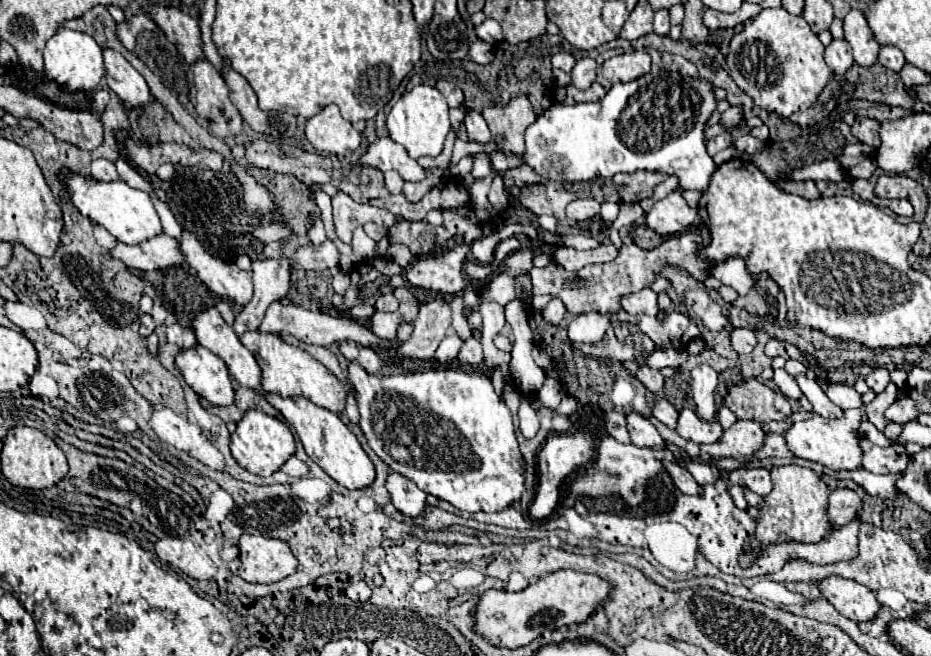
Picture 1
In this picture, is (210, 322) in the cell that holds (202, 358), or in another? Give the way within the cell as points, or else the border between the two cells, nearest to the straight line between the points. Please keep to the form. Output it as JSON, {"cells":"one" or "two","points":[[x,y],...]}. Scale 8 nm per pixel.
{"cells":"two","points":[[198,344],[224,361],[231,378]]}

